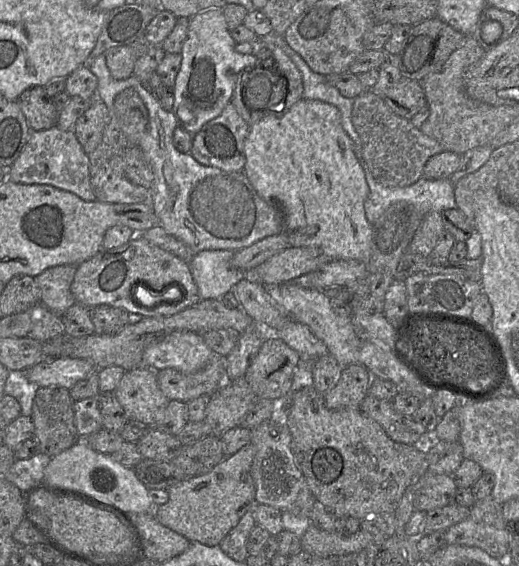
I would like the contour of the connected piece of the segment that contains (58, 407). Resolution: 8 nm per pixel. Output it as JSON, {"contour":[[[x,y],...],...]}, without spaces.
{"contour":[[[62,386],[38,388],[31,418],[39,452],[53,457],[79,440],[75,426],[74,400]]]}

